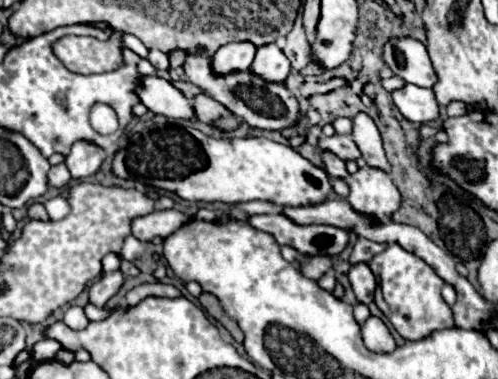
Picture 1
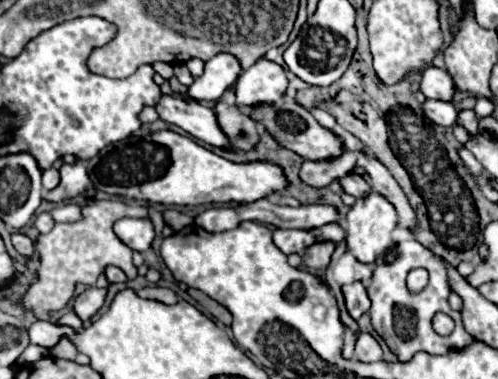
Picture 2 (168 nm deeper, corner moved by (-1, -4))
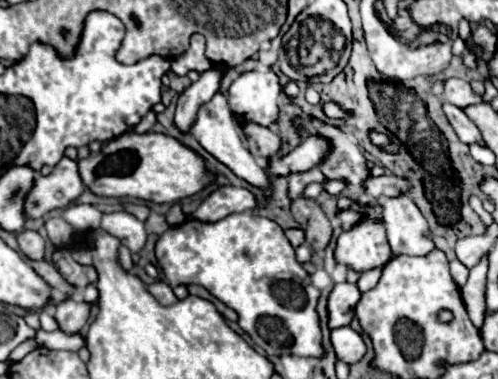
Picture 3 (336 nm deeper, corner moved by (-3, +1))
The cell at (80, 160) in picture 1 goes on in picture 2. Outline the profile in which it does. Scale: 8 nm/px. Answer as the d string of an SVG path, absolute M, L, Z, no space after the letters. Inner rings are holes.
M82 162L62 164L60 166L60 184L56 188L48 190L44 200L60 204L64 200L70 200L70 198L76 198L78 194L82 194L88 188L88 184L90 184L90 178L88 178L88 172Z

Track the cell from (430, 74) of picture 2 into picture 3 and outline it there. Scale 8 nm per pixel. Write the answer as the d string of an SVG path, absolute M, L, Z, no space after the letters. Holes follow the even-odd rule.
M450 77L450 79L444 81L444 99L448 103L456 105L456 107L462 107L462 109L482 101L478 95L472 93L472 89L470 89L470 85L466 81L456 79L456 77Z

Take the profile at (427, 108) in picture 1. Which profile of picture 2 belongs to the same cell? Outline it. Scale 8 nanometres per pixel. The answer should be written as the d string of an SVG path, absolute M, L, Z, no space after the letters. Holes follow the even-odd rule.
M426 100L424 102L424 112L434 124L440 124L440 126L454 126L458 122L458 110L450 102Z

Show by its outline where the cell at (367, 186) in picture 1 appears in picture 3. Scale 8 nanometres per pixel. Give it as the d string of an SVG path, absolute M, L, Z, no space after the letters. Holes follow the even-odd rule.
M366 205L360 213L362 219L338 237L334 257L338 263L350 265L356 271L368 271L390 259L390 245L378 209Z

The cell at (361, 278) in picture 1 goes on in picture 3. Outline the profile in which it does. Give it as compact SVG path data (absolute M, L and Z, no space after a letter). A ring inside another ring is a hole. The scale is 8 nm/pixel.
M338 283L334 285L328 301L328 311L330 311L330 329L336 327L346 327L354 319L356 305L360 301L362 293L358 285L354 283Z

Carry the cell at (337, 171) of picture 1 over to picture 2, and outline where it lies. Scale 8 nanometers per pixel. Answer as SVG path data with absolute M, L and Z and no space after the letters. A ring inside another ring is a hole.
M346 174L346 176L344 176L344 178L340 178L338 182L342 184L344 192L346 192L346 194L350 194L350 196L354 196L354 198L368 196L368 192L372 192L370 184L368 184L362 176L358 176L358 174Z

